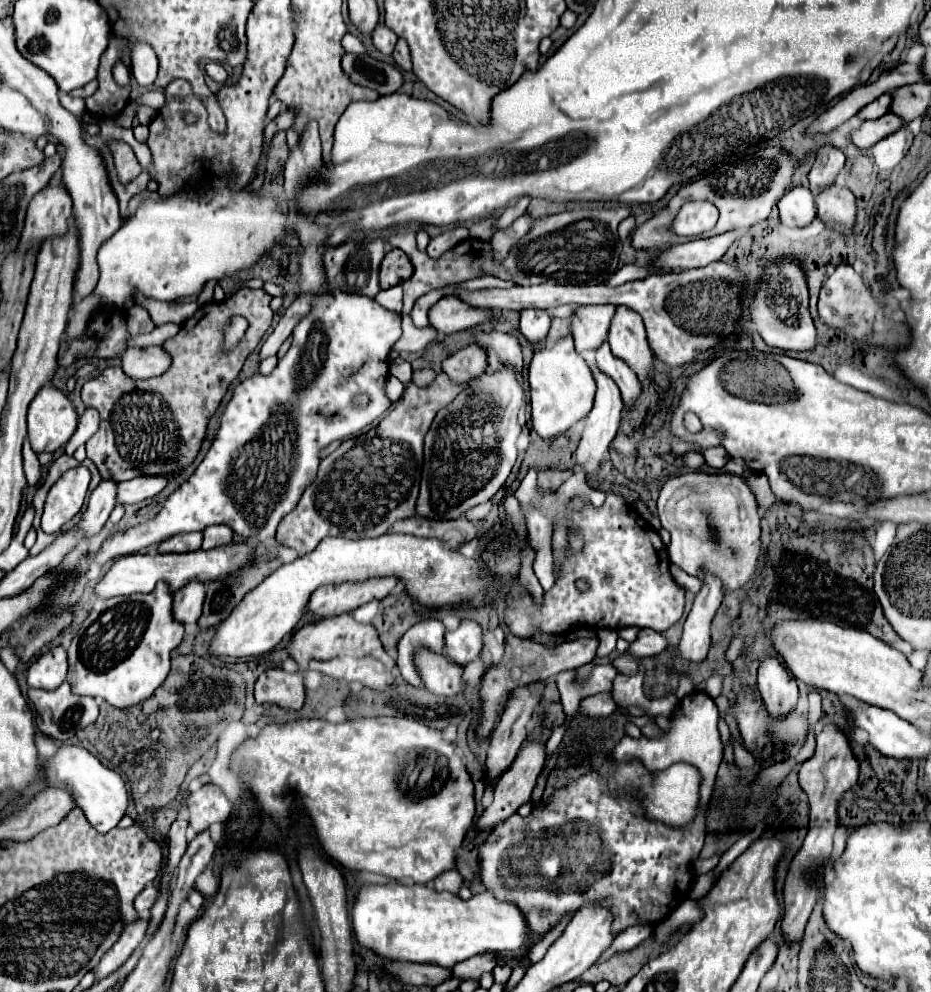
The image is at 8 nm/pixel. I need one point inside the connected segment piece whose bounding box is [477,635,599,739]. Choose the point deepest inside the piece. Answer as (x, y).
(524, 661)

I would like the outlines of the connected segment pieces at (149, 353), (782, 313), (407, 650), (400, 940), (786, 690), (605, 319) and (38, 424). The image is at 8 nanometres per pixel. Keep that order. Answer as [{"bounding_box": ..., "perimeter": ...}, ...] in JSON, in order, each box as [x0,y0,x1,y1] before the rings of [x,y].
[{"bounding_box":[121,347,171,379],"perimeter":[[[127,347],[121,355],[123,373],[131,379],[151,379],[163,375],[171,365],[171,357],[163,347]]]},{"bounding_box":[751,261,815,351],"perimeter":[[[785,261],[781,267],[769,267],[767,281],[761,281],[759,293],[751,305],[751,319],[769,347],[781,351],[813,351],[815,327],[809,315],[809,293],[805,275],[793,261]]]},{"bounding_box":[397,619,445,687],"perimeter":[[[425,619],[413,625],[399,641],[399,657],[397,665],[401,669],[403,679],[413,687],[423,687],[423,679],[419,677],[413,655],[417,649],[431,649],[433,653],[443,653],[443,635],[445,627],[437,619]]]},{"bounding_box":[351,885,545,967],"perimeter":[[[365,885],[361,887],[357,901],[351,911],[353,919],[353,931],[359,941],[359,945],[369,947],[381,957],[387,959],[403,959],[413,963],[435,963],[441,967],[453,967],[469,957],[475,957],[479,953],[499,953],[499,951],[519,951],[527,945],[541,943],[545,933],[533,933],[531,927],[525,921],[525,913],[519,909],[519,905],[509,901],[499,901],[493,893],[483,891],[479,895],[473,895],[469,901],[463,901],[461,897],[443,891],[431,891],[421,885]]]},{"bounding_box":[757,655,797,717],"perimeter":[[[767,655],[759,665],[757,689],[773,717],[787,715],[797,705],[797,683],[777,655]]]},{"bounding_box":[571,305,615,353],"perimeter":[[[587,305],[575,311],[571,321],[571,333],[577,353],[595,351],[607,341],[613,315],[615,305]]]},{"bounding_box":[29,385,77,451],"perimeter":[[[53,385],[39,389],[29,405],[29,441],[33,451],[57,451],[77,429],[77,411],[73,403]]]}]

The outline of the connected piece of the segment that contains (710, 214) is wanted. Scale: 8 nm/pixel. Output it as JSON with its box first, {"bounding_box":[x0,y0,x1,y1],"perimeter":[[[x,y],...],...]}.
{"bounding_box":[673,201,719,235],"perimeter":[[[687,201],[673,219],[675,235],[701,235],[715,227],[719,211],[709,201]]]}

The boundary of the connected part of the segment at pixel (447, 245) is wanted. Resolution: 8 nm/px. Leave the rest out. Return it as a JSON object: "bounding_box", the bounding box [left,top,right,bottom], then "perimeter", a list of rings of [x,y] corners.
{"bounding_box":[427,227,469,259],"perimeter":[[[465,227],[447,229],[447,231],[443,231],[441,235],[437,235],[437,237],[433,237],[433,239],[429,241],[427,253],[429,253],[429,257],[437,259],[437,257],[441,257],[445,251],[453,249],[455,245],[459,245],[461,241],[467,241],[467,239],[469,239],[469,231],[467,231]]]}

